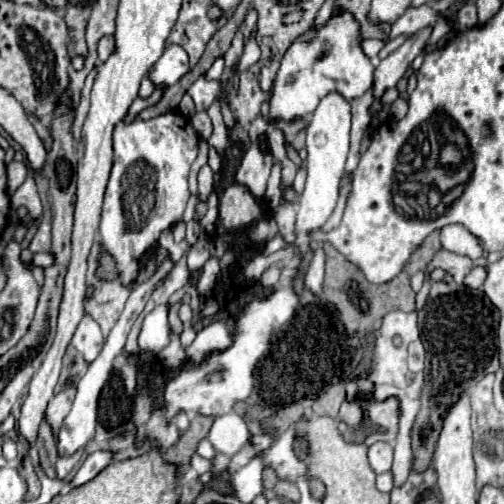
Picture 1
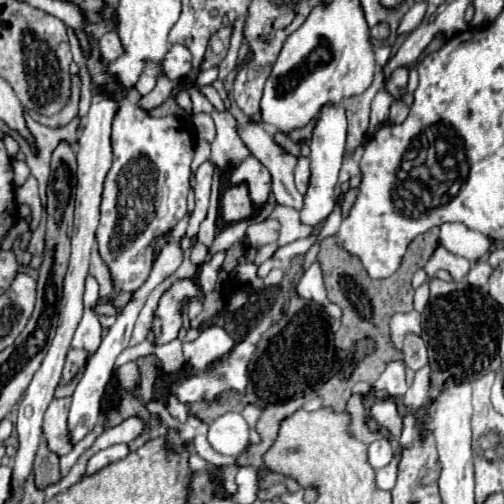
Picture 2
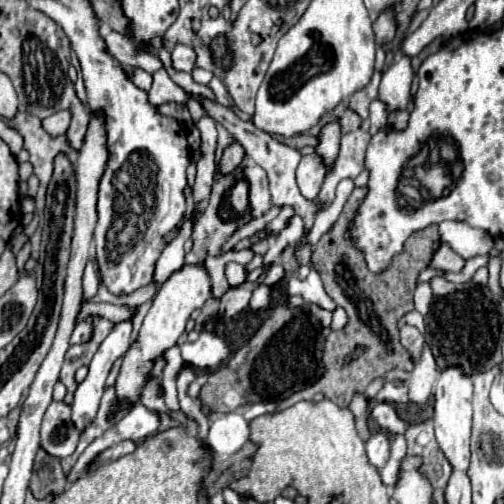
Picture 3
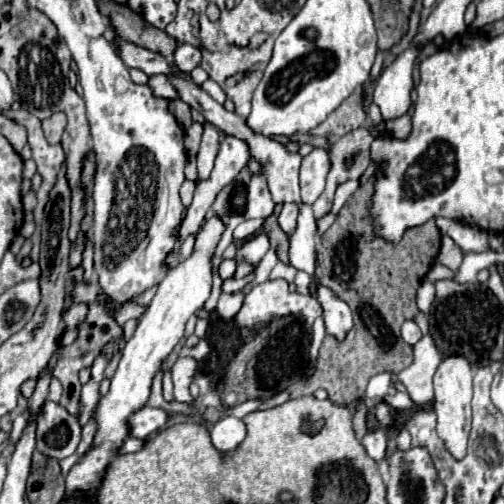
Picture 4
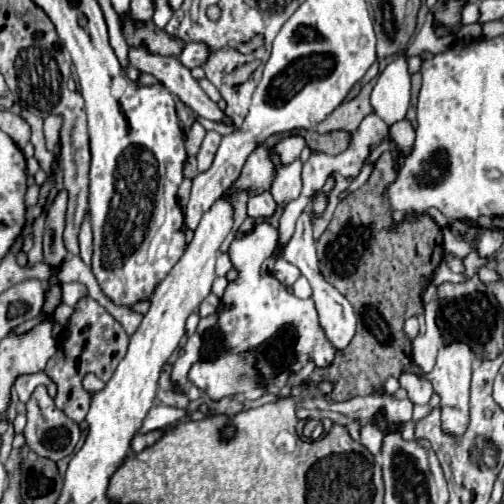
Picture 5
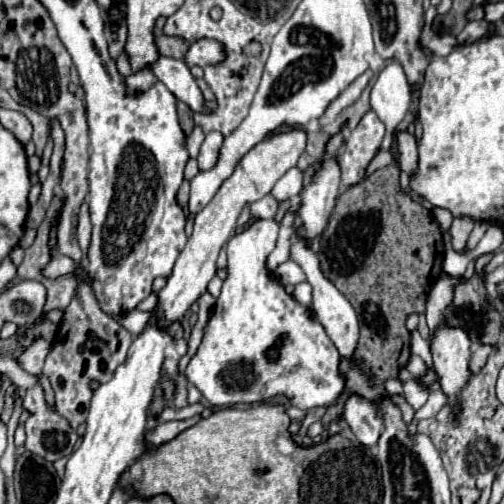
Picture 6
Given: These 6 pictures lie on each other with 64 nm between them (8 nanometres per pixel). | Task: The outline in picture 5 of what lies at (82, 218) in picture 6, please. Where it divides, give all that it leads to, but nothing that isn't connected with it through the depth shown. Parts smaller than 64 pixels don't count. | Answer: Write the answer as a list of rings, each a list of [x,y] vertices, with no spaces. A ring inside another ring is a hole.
[[[84,220],[78,238],[80,238],[80,258],[82,258],[84,264],[90,266],[90,258],[92,258],[92,228],[90,228],[88,220]]]

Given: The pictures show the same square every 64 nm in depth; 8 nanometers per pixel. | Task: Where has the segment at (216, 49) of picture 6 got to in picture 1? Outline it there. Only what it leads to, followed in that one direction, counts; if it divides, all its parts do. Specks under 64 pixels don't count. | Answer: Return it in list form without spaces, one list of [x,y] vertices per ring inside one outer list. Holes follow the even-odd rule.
[[[170,44],[160,56],[160,60],[154,64],[148,78],[154,86],[168,88],[174,86],[188,70],[188,54],[184,52],[184,48],[180,48],[178,44]]]

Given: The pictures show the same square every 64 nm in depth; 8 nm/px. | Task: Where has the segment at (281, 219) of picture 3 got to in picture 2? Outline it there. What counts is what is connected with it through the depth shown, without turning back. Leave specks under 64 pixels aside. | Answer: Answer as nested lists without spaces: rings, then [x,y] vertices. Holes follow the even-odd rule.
[[[267,218],[262,220],[262,222],[249,226],[246,232],[246,238],[250,240],[250,246],[259,249],[266,244],[276,241],[279,230],[279,222],[272,220],[272,218]],[[252,234],[254,234],[254,240],[252,240]]]

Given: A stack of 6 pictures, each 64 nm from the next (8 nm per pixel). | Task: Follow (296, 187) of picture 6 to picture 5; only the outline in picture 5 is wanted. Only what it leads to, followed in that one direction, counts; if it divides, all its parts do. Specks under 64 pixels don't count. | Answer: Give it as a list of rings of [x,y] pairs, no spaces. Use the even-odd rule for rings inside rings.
[[[270,150],[270,160],[274,164],[274,180],[270,186],[270,194],[274,196],[276,202],[292,202],[300,196],[302,182],[300,182],[300,170],[302,170],[302,160],[294,160],[292,164],[282,164],[280,156]]]

